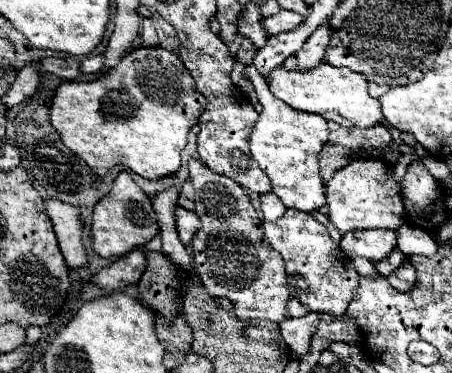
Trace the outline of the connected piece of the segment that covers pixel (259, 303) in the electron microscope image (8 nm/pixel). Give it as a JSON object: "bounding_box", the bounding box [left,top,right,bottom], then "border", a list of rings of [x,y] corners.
{"bounding_box":[188,159,290,323],"border":[[[200,159],[188,161],[190,181],[196,189],[194,205],[202,227],[192,239],[194,265],[202,285],[212,297],[226,297],[234,305],[240,319],[270,319],[280,323],[286,319],[286,301],[290,299],[284,259],[264,237],[262,221],[256,215],[246,191],[228,177],[212,173]]]}

